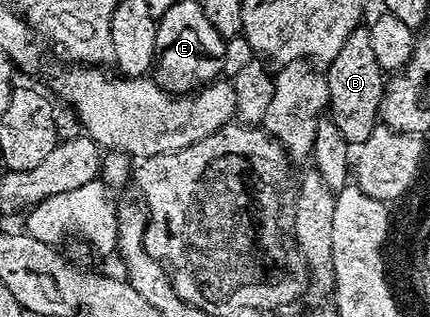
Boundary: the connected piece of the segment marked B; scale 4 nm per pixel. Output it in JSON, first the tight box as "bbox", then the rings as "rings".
{"bbox":[326,25,386,148],"rings":[[[367,25],[356,27],[342,44],[342,49],[334,60],[327,63],[326,77],[328,79],[328,110],[334,124],[342,132],[342,136],[353,147],[359,148],[374,132],[380,116],[380,101],[386,85],[386,71],[379,66],[378,59],[370,48],[370,32]]]}

